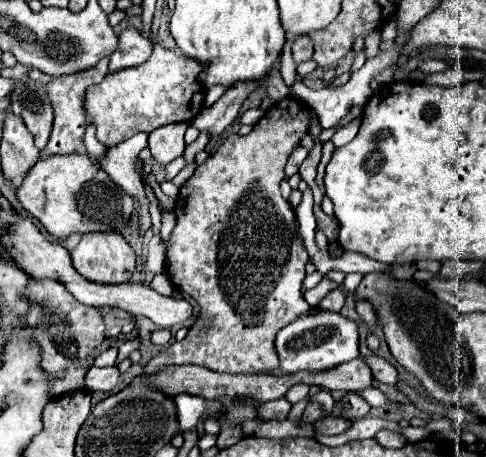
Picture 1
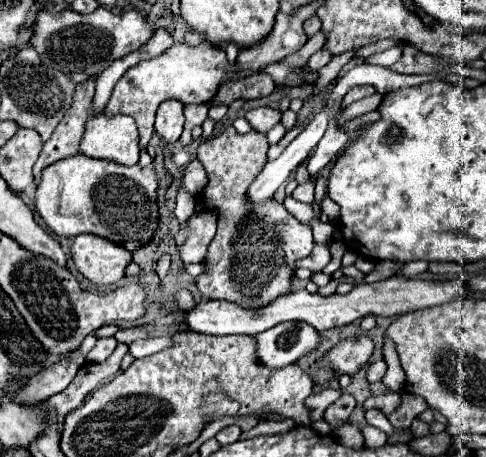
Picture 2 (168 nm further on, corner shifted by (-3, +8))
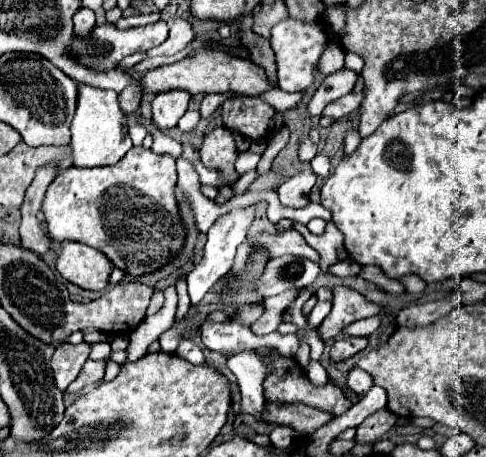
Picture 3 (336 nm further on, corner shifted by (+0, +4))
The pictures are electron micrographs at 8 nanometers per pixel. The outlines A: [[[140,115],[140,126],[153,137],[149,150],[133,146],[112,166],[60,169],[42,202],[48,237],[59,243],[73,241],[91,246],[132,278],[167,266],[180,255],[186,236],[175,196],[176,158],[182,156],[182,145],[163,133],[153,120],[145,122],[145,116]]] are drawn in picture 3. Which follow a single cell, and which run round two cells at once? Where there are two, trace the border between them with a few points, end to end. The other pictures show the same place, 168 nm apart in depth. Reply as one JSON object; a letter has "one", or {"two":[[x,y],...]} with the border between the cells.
{"A":{"two":[[149,149],[157,153],[169,154],[175,159]]}}

